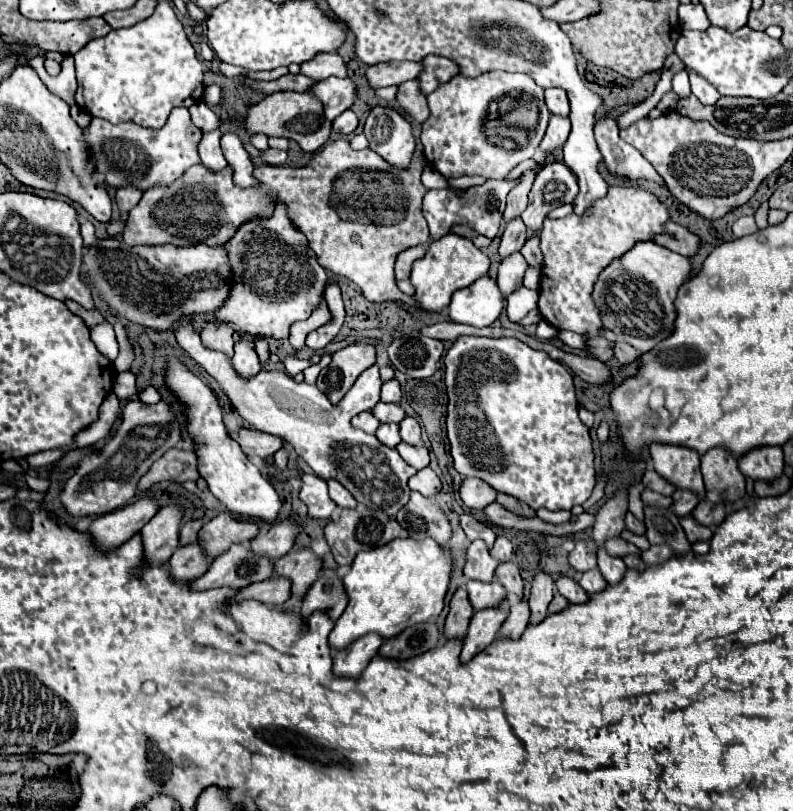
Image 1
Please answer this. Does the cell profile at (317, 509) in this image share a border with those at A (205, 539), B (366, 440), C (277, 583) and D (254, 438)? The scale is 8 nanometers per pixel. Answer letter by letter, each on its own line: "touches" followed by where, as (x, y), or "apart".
A: apart
B: touches (320, 476)
C: apart
D: apart

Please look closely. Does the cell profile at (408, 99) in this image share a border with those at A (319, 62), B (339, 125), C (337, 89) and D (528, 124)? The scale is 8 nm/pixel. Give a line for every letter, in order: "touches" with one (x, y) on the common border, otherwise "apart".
A: apart
B: apart
C: apart
D: touches (429, 109)

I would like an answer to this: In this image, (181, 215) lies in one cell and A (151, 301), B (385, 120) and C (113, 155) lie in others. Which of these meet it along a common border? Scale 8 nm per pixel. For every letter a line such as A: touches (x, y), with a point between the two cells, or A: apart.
A: touches (171, 244)
B: touches (391, 163)
C: touches (174, 180)

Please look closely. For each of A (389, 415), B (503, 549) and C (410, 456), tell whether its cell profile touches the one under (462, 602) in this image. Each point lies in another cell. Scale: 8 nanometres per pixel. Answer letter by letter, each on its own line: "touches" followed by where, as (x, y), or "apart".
A: apart
B: apart
C: apart

